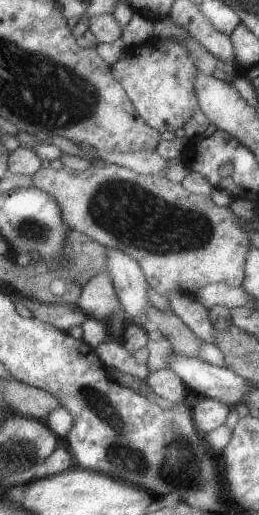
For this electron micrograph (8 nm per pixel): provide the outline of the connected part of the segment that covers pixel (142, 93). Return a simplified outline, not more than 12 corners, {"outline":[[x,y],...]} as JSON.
{"outline":[[182,42],[129,45],[111,66],[160,133],[199,109]]}

